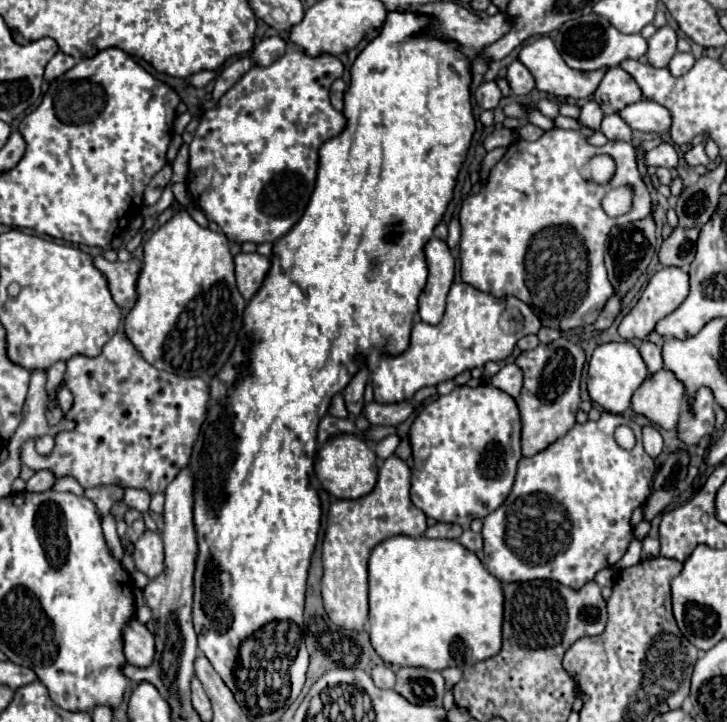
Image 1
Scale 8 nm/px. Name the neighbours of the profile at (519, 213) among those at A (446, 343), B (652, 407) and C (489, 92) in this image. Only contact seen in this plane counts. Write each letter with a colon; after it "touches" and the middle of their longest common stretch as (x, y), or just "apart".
A: touches (506, 294)
B: apart
C: apart

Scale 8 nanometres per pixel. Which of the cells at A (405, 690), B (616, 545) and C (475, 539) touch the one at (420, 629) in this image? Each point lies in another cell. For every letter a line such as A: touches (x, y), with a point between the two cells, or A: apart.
A: touches (418, 666)
B: touches (489, 571)
C: touches (466, 548)

